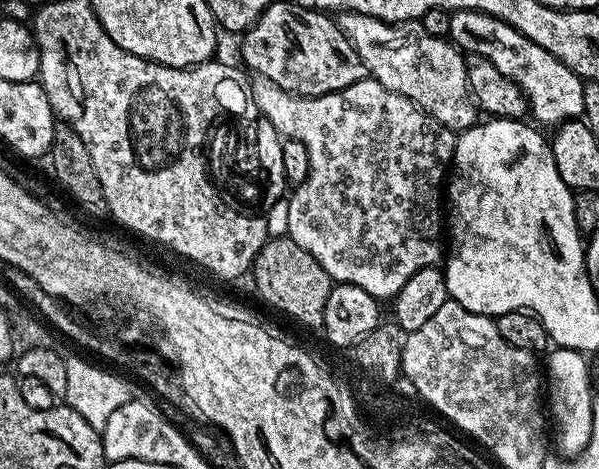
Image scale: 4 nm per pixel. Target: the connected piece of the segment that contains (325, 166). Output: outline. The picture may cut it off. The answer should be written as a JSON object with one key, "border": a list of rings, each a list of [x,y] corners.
{"border":[[[369,77],[348,85],[343,91],[333,91],[327,95],[313,97],[293,95],[290,91],[281,91],[276,84],[267,79],[255,78],[253,82],[252,103],[256,111],[259,111],[257,114],[263,119],[272,121],[272,125],[278,130],[279,135],[296,141],[304,141],[304,149],[308,149],[308,157],[310,158],[308,177],[299,187],[293,188],[292,194],[289,196],[286,235],[292,241],[296,241],[296,245],[300,245],[300,249],[310,251],[312,257],[316,257],[316,261],[320,261],[322,268],[330,274],[334,283],[356,285],[360,289],[364,289],[364,293],[368,293],[374,299],[390,301],[393,300],[396,293],[400,293],[400,289],[404,289],[404,281],[408,281],[408,277],[412,277],[412,273],[420,273],[420,269],[436,267],[443,262],[444,243],[443,240],[441,243],[438,238],[441,235],[443,238],[444,235],[444,184],[447,182],[448,172],[454,162],[455,132],[440,125],[440,121],[432,118],[427,111],[419,109],[412,101],[400,97],[400,93],[392,93],[388,89],[384,89],[384,85],[380,85]]]}

